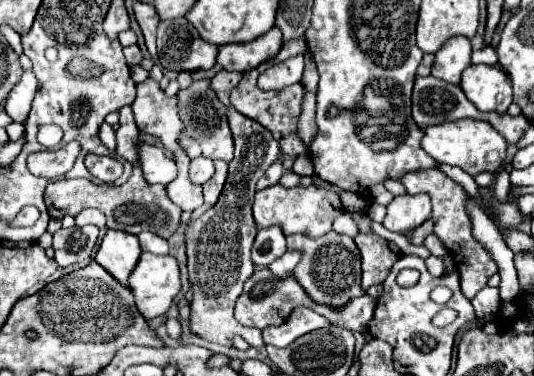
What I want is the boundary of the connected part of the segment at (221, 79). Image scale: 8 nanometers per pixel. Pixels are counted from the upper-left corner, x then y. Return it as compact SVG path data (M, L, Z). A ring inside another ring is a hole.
M221 70L219 74L215 74L209 84L211 84L211 90L217 92L217 98L219 100L229 100L229 94L231 90L239 84L241 80L241 74L239 72L229 72L229 70Z

